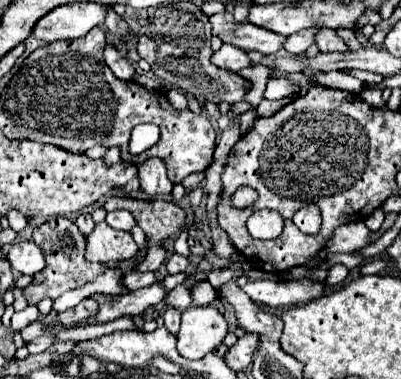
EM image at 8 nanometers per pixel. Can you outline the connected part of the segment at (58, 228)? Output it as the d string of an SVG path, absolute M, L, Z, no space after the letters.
M69 218L49 220L33 230L33 242L45 252L45 268L33 276L33 282L23 290L23 296L29 304L39 304L43 298L59 298L67 290L75 290L95 280L107 270L105 264L91 264L85 260L85 236L77 224Z

